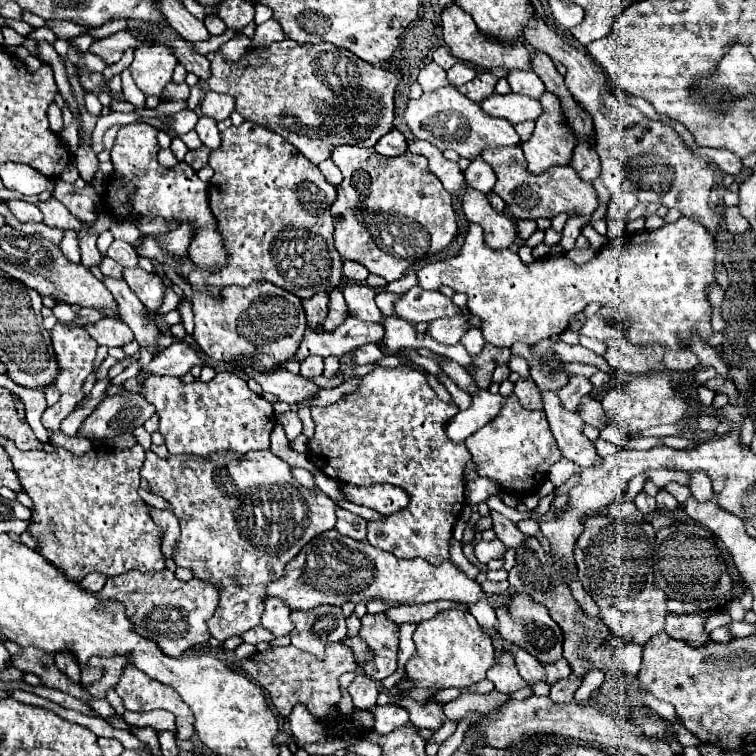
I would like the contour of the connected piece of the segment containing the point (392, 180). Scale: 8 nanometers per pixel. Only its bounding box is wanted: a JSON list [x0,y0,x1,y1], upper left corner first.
[332,144,456,282]

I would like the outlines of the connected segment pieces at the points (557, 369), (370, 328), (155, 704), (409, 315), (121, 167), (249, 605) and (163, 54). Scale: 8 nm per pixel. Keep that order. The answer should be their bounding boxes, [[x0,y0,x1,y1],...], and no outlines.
[[510,344,572,392],[292,316,384,362],[116,666,195,740],[396,286,460,322],[106,122,226,268],[140,450,336,642],[130,44,178,96]]

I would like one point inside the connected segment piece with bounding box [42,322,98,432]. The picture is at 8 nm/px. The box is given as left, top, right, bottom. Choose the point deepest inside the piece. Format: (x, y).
(75, 351)

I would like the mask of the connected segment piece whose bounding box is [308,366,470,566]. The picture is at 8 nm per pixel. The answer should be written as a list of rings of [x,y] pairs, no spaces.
[[[396,366],[396,368],[374,368],[370,374],[366,374],[362,380],[360,380],[360,386],[356,392],[350,392],[350,394],[344,394],[338,402],[326,406],[326,408],[310,408],[312,412],[312,418],[316,422],[316,434],[314,438],[310,440],[308,444],[308,458],[314,462],[314,466],[318,466],[326,476],[338,480],[338,482],[350,482],[350,484],[360,484],[360,486],[370,486],[370,484],[376,484],[376,482],[386,482],[386,484],[392,484],[392,486],[398,486],[402,488],[410,502],[406,508],[402,508],[400,512],[392,514],[392,516],[386,516],[380,524],[372,524],[368,522],[368,544],[374,546],[374,548],[380,548],[380,550],[386,550],[386,552],[392,552],[396,558],[424,558],[428,560],[430,564],[442,564],[444,560],[450,560],[450,538],[452,538],[452,528],[454,528],[454,522],[460,518],[460,512],[466,504],[464,500],[464,468],[470,460],[470,452],[468,448],[464,446],[464,442],[452,442],[444,430],[444,424],[454,418],[460,408],[454,404],[454,402],[444,402],[436,396],[436,392],[430,388],[428,380],[424,374],[408,368],[408,366]]]

